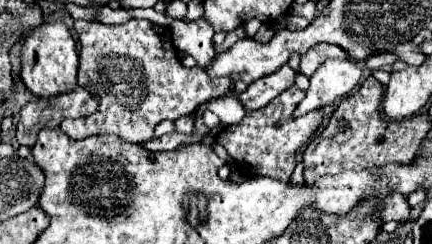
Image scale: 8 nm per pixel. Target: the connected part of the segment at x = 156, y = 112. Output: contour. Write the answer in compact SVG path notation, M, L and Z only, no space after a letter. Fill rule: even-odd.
M131 19L123 25L105 25L101 21L75 21L75 31L81 41L81 53L79 53L79 75L77 81L81 85L87 85L87 89L93 89L93 97L99 97L101 105L97 113L83 117L79 121L65 119L61 123L61 129L73 137L73 139L85 139L91 135L101 133L113 133L119 135L127 143L143 143L147 139L153 139L153 129L163 121L171 119L175 121L181 115L191 115L197 105L201 105L207 99L223 97L231 87L233 81L229 77L219 77L209 81L205 73L201 73L199 67L187 69L181 65L177 57L177 49L173 41L163 41L163 33L155 33L153 28L166 28L165 26L150 23L147 19Z

